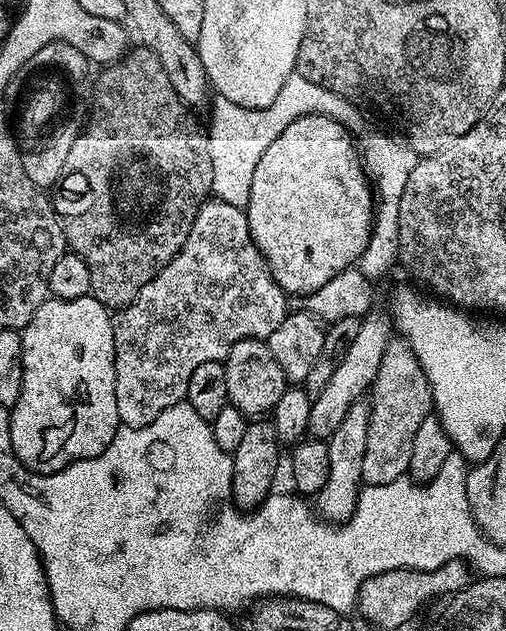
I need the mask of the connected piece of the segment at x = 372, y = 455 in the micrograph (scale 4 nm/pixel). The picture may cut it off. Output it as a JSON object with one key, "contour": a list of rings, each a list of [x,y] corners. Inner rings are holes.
{"contour":[[[393,341],[388,345],[390,367],[392,363],[392,379],[381,378],[378,387],[384,390],[379,407],[372,412],[372,420],[368,426],[366,437],[366,457],[362,461],[364,483],[367,485],[386,485],[395,479],[408,475],[410,465],[410,449],[414,446],[414,433],[418,433],[418,425],[433,414],[432,390],[426,381],[426,373],[418,361],[418,357],[403,341]]]}

